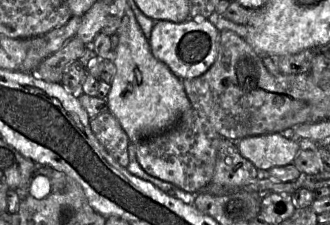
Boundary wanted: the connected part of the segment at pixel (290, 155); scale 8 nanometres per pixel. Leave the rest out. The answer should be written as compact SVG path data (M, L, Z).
M268 133L244 137L237 141L240 153L259 171L293 163L302 149L299 140L288 139L281 133Z

